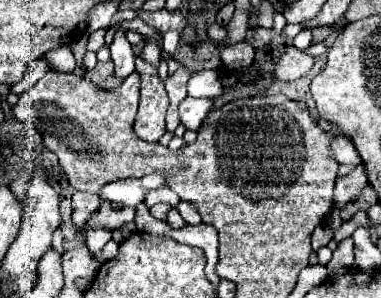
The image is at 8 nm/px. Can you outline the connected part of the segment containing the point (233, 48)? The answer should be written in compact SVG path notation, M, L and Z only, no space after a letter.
M246 42L220 47L220 59L230 69L248 67L255 56L255 49Z

